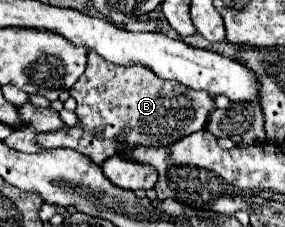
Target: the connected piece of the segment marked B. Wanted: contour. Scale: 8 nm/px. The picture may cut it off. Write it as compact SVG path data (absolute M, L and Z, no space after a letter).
M88 52L86 70L78 78L78 84L70 88L70 96L78 100L76 114L80 124L74 128L64 126L58 132L42 132L38 134L38 144L42 148L78 150L96 164L114 156L118 142L126 142L130 146L172 144L190 132L202 130L208 114L214 110L214 100L206 92L162 80L148 68L110 64L102 60L102 56L94 56L94 52Z

